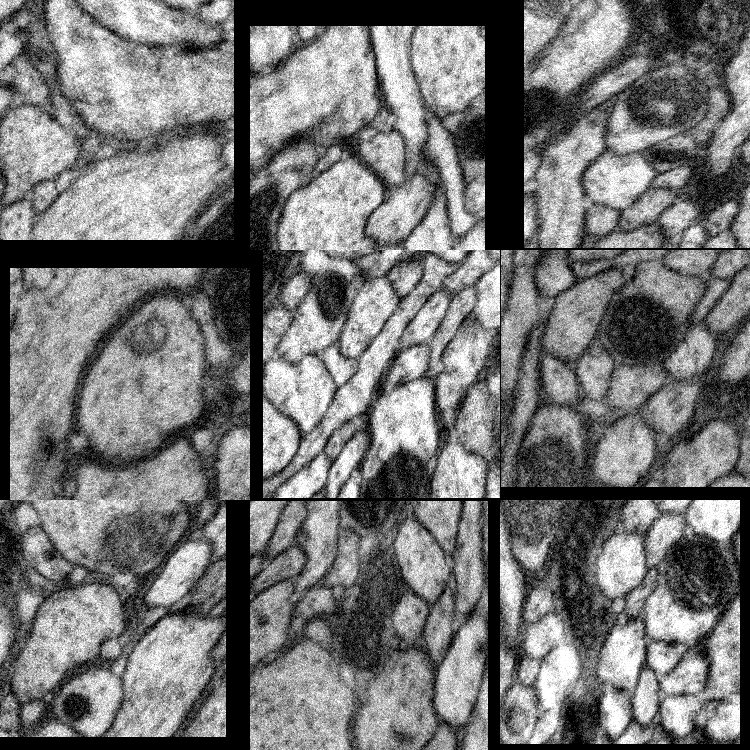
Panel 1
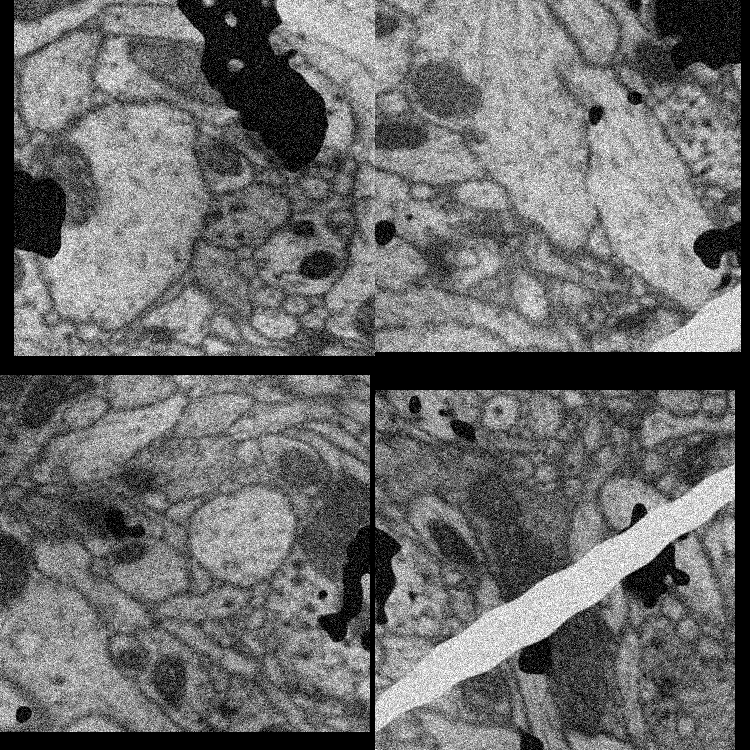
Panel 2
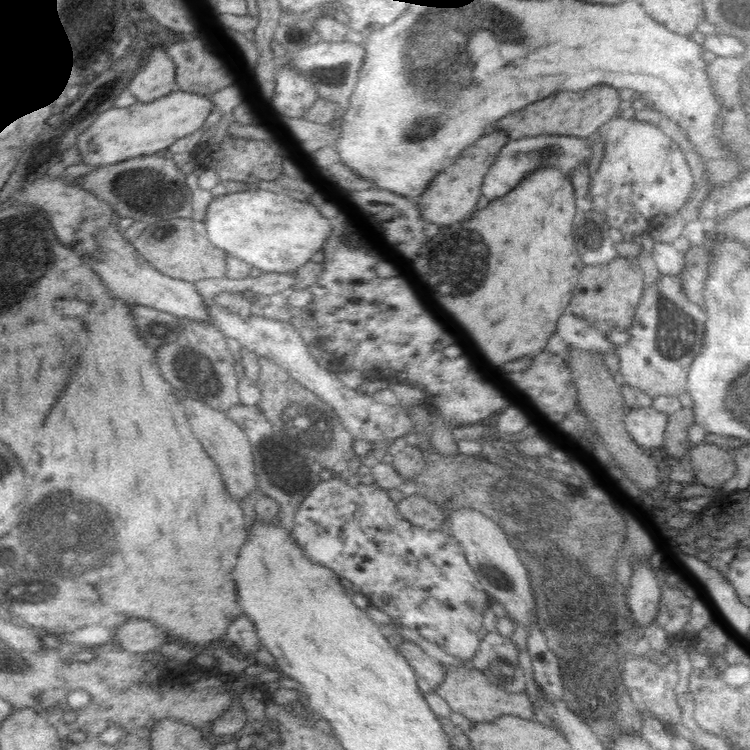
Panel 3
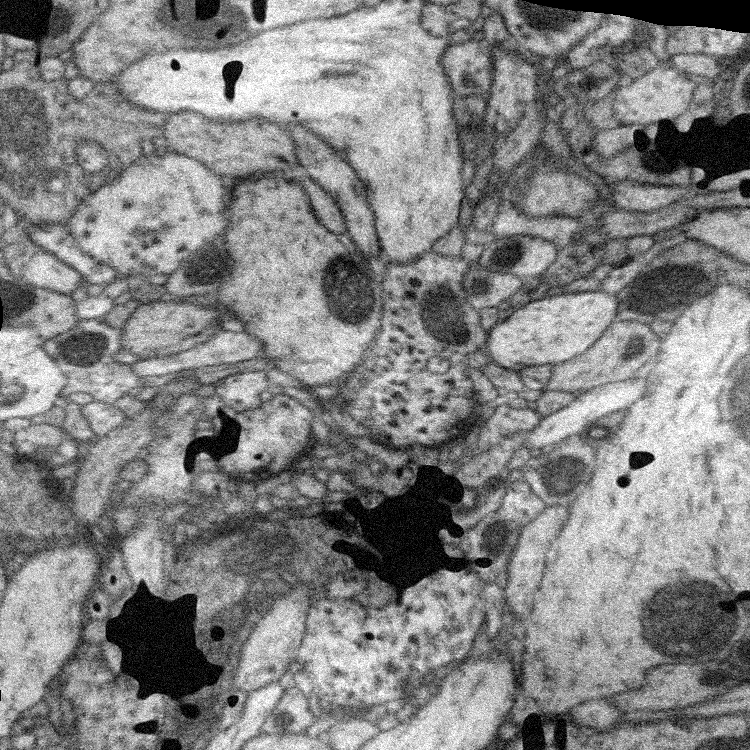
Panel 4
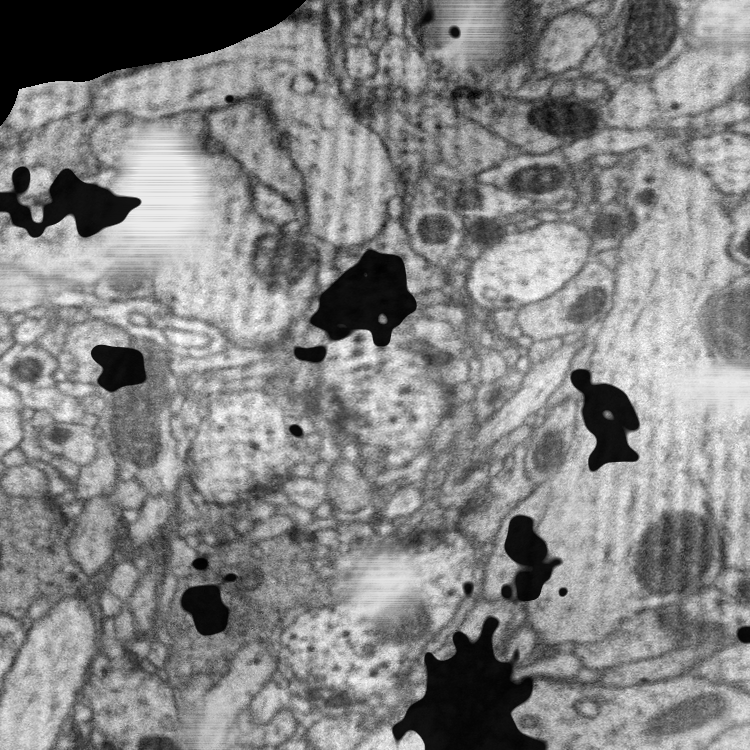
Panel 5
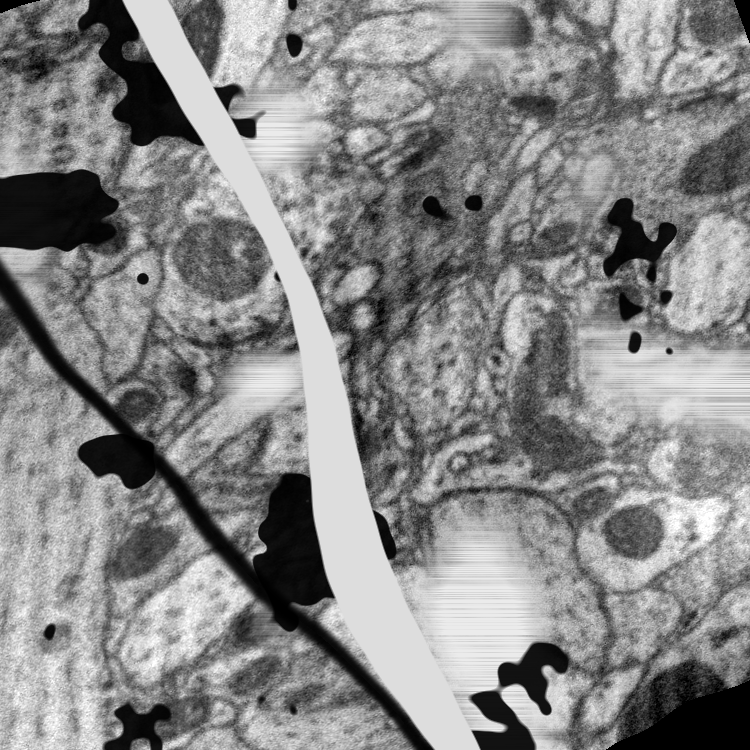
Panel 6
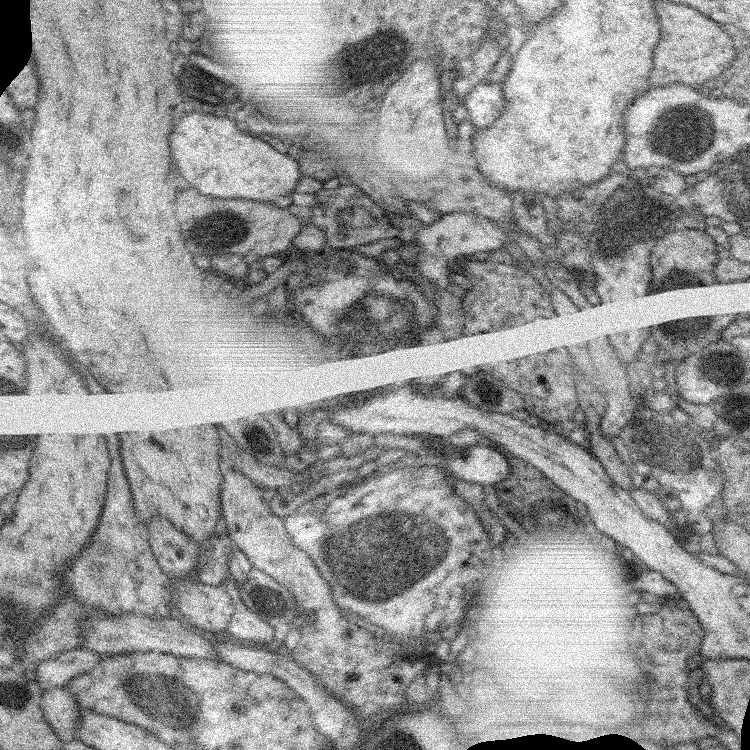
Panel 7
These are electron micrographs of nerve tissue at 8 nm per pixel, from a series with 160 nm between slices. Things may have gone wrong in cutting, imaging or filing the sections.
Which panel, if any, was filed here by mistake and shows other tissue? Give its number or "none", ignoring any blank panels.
1

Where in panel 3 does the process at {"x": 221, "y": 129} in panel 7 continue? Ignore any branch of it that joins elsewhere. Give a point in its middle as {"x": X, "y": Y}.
{"x": 264, "y": 227}

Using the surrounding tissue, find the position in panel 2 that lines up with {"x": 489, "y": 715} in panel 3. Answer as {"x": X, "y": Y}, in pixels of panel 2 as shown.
{"x": 482, "y": 725}

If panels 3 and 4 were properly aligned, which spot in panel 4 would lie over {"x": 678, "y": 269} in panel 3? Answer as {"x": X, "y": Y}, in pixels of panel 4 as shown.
{"x": 97, "y": 307}

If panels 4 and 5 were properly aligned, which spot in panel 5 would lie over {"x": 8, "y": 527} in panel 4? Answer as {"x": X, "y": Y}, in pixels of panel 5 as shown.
{"x": 28, "y": 569}

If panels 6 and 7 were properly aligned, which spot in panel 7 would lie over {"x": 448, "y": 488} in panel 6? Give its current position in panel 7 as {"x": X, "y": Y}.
{"x": 506, "y": 218}

